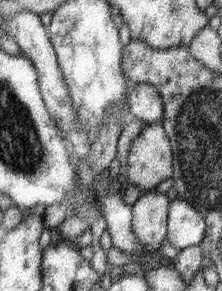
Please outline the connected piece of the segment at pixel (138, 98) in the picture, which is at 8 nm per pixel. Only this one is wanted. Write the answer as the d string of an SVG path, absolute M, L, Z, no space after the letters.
M139 82L128 92L126 101L131 117L136 117L145 124L161 123L164 103L156 86Z

